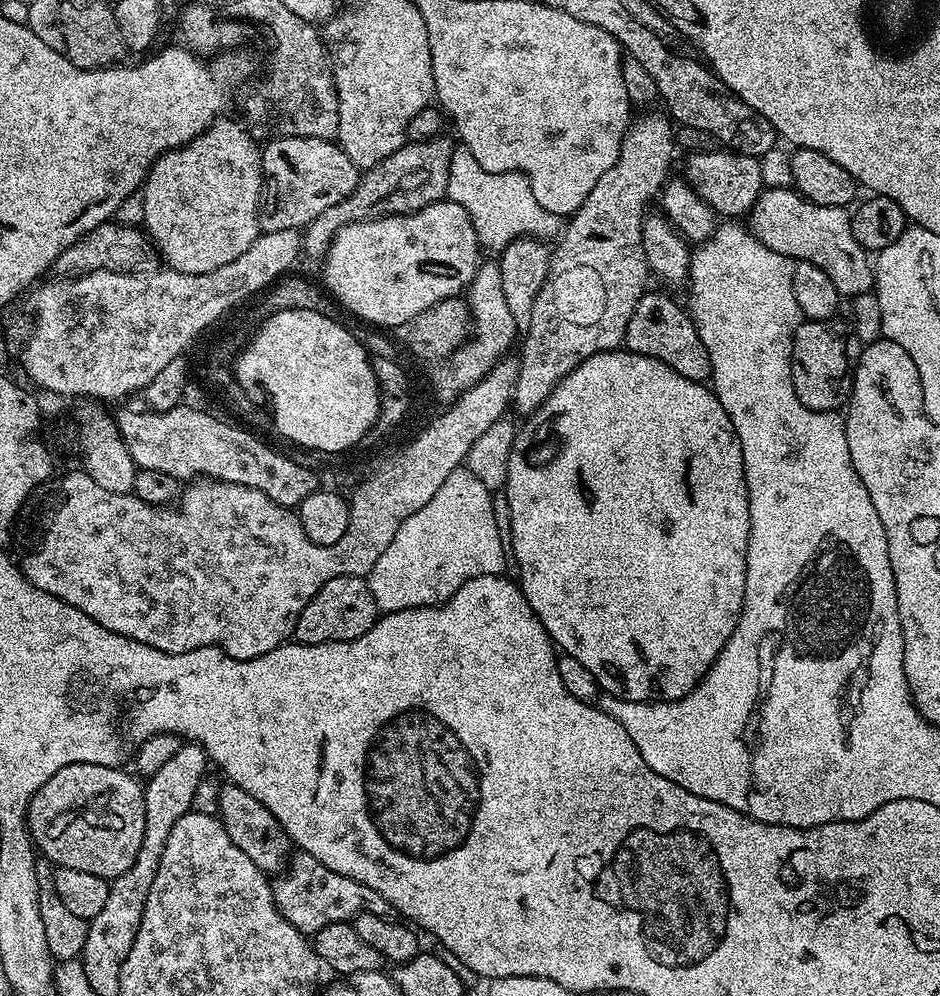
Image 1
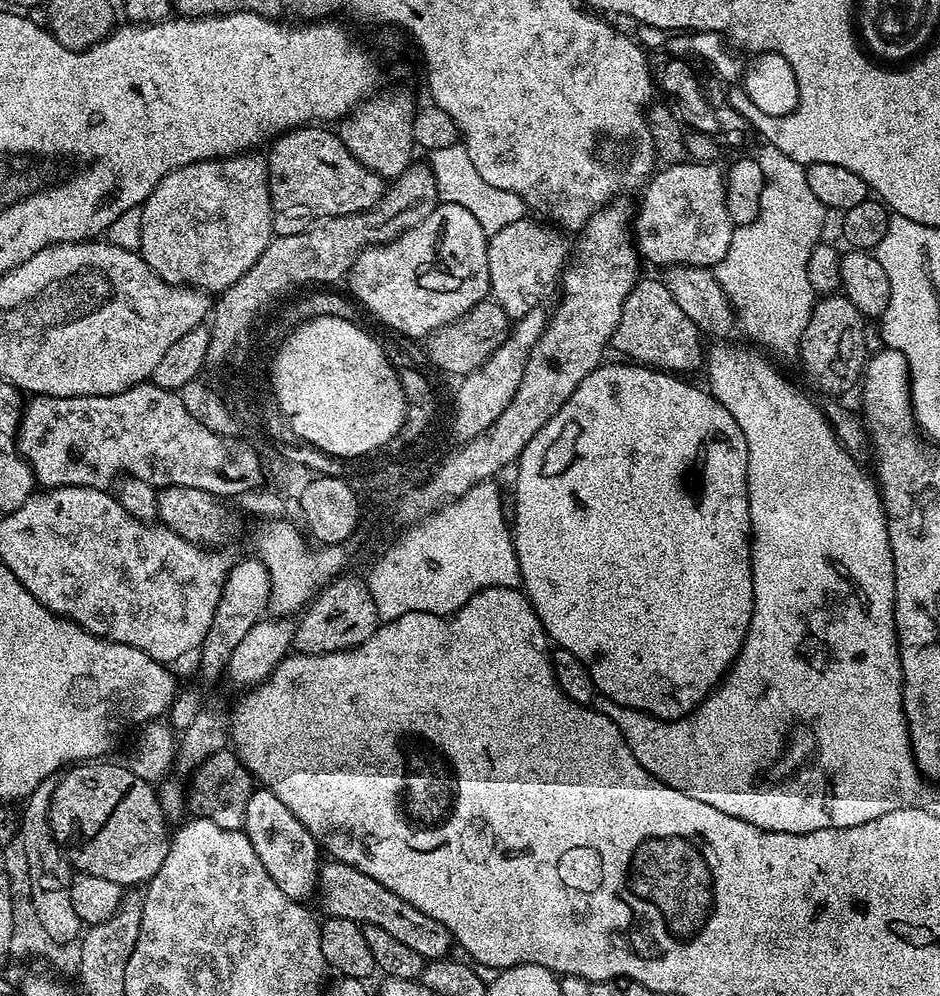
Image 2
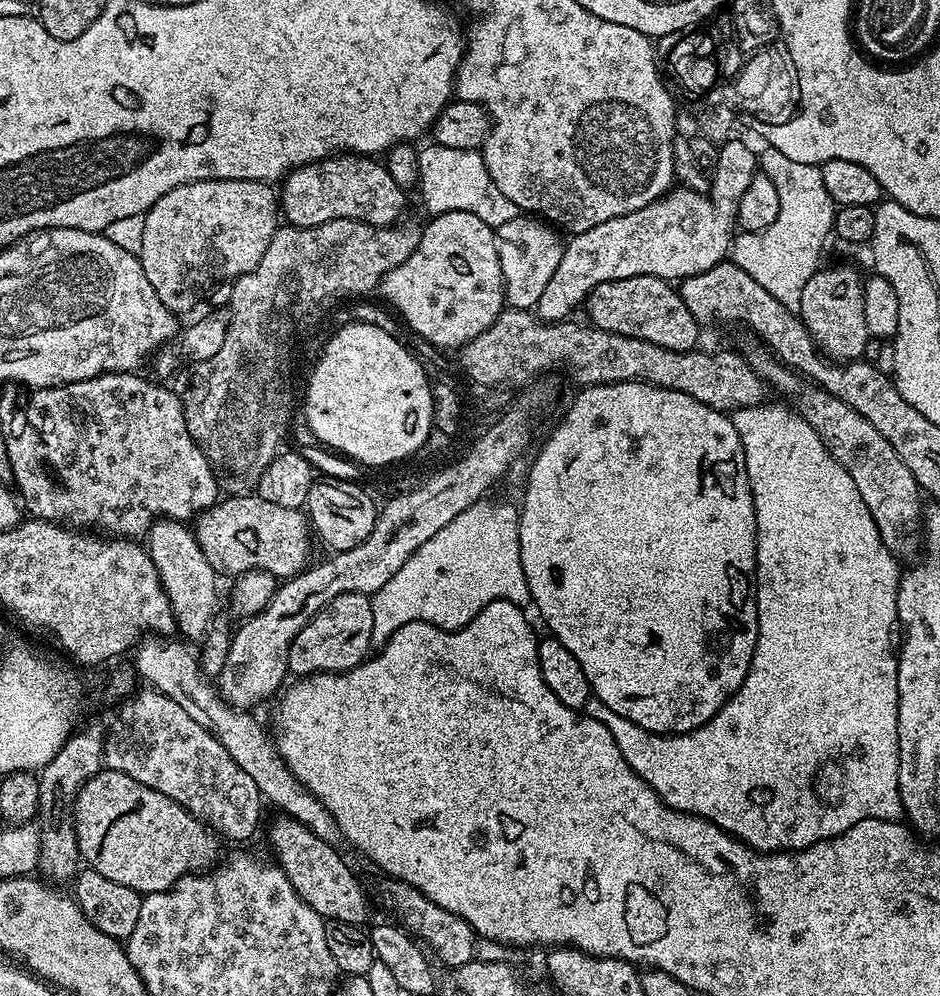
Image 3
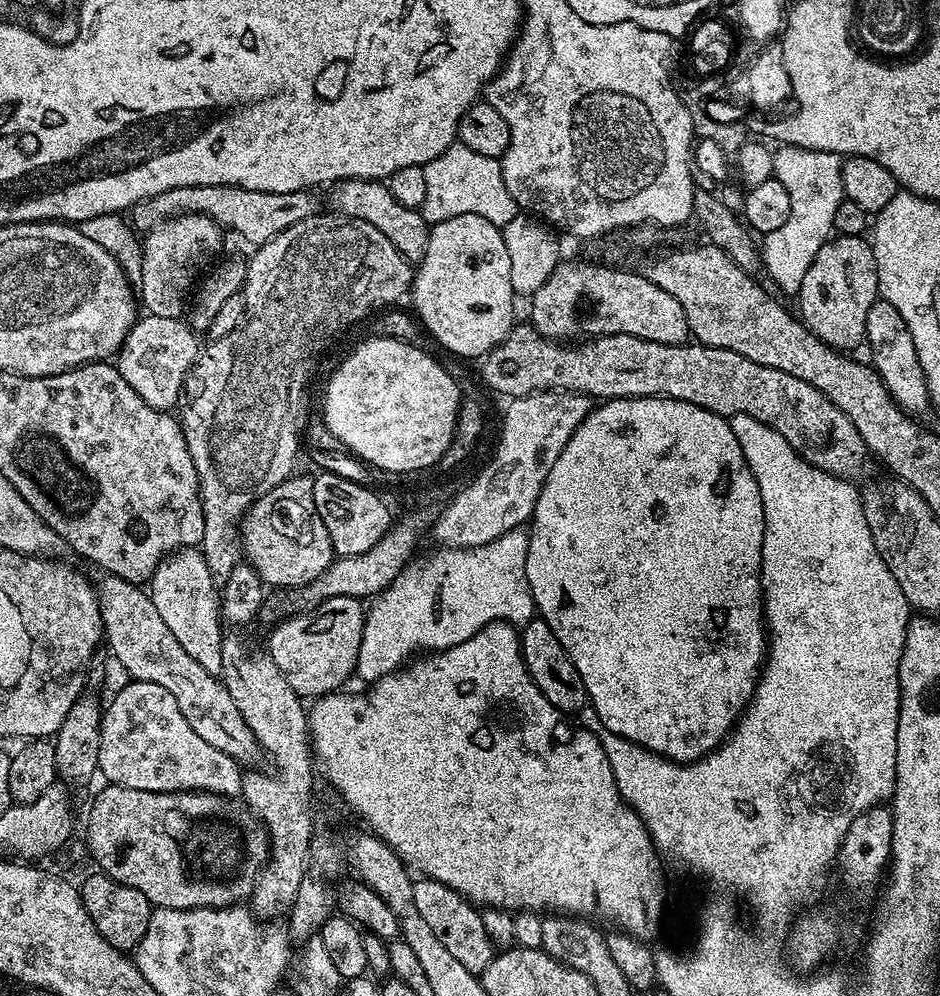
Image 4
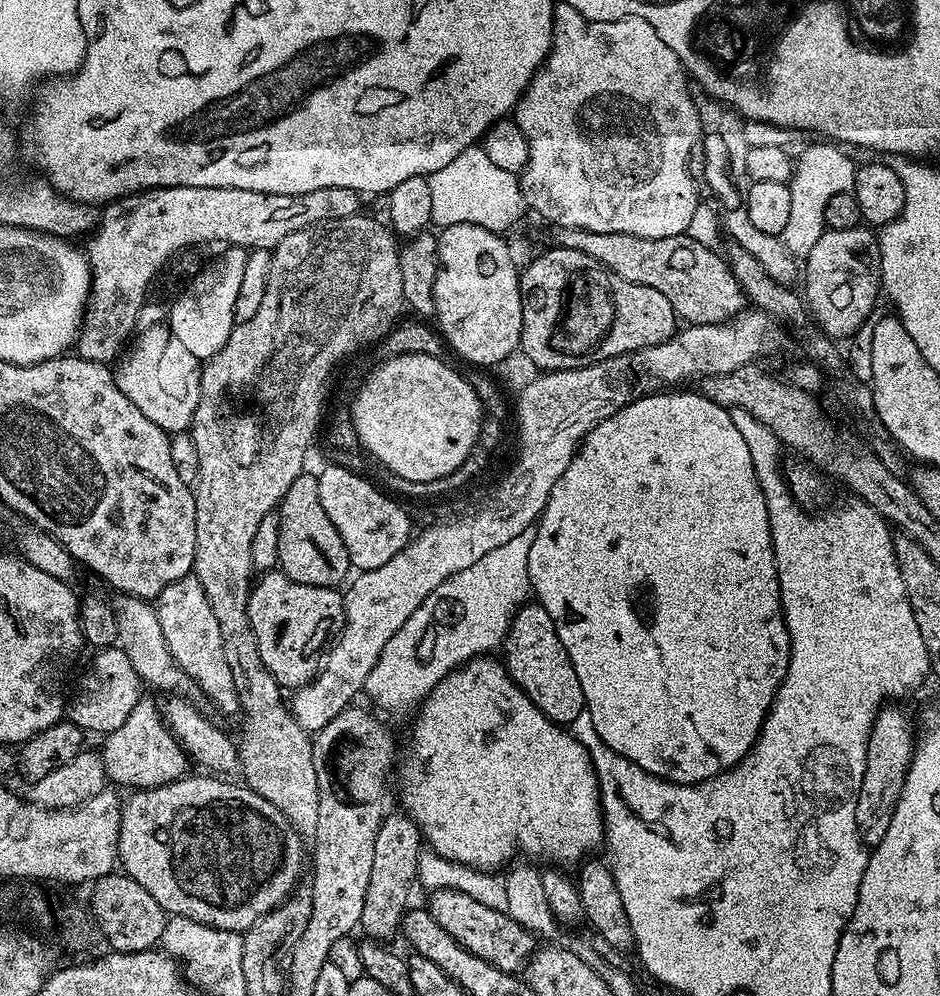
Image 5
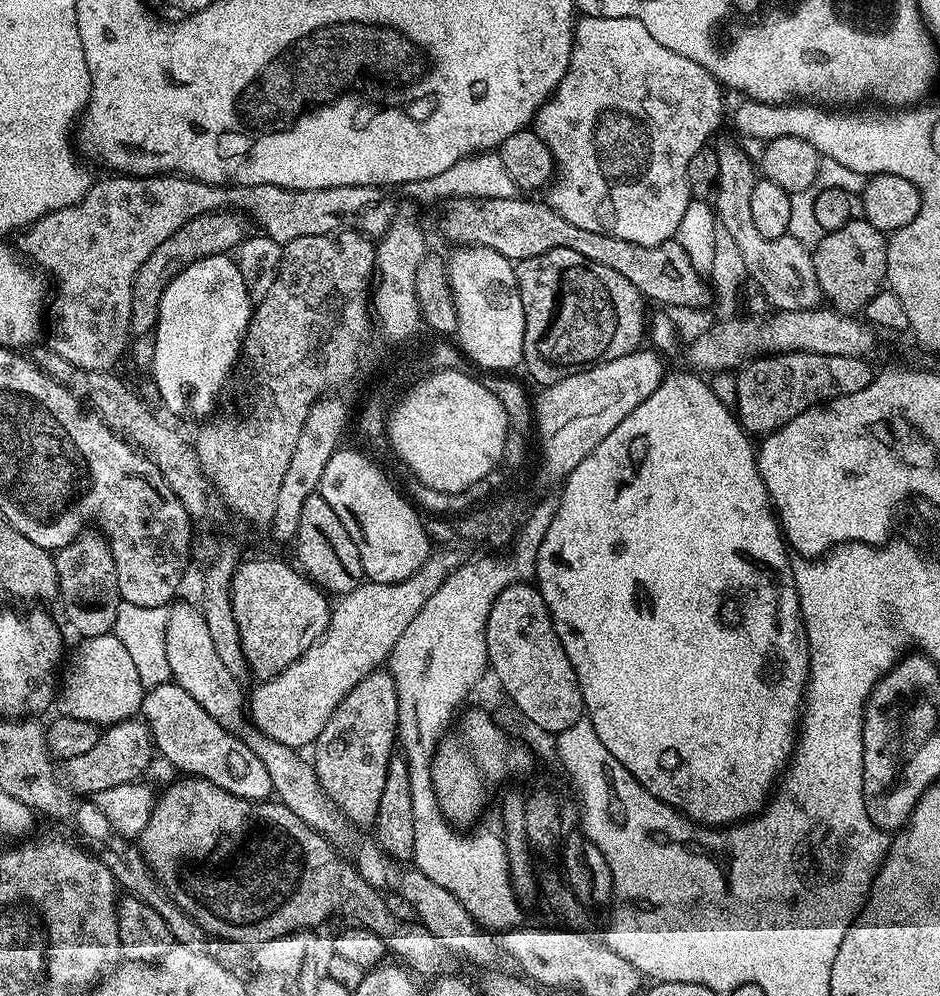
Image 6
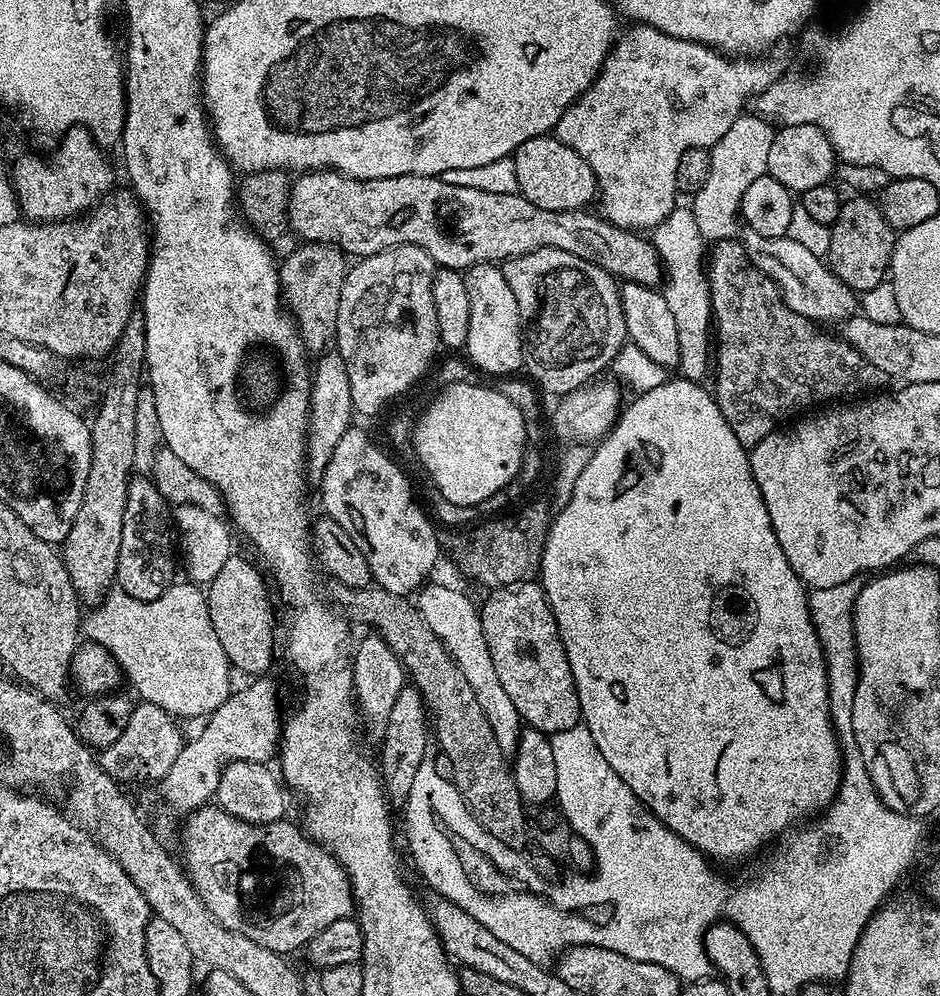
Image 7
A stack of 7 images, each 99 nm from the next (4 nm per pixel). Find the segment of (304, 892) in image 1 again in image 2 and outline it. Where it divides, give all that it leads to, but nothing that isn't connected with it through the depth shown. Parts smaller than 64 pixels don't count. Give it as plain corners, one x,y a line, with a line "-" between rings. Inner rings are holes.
325,859
320,866
318,881
318,897
320,908
325,917
350,918
358,925
373,924
382,926
393,938
405,946
411,946
422,954
424,961
443,960
451,953
454,941
450,930
442,926
442,922
430,918
430,914
422,914
418,906
410,906
403,898
398,898
394,890
386,890
382,882
374,882
370,874
362,874
362,870
354,870
354,866
346,866
340,860

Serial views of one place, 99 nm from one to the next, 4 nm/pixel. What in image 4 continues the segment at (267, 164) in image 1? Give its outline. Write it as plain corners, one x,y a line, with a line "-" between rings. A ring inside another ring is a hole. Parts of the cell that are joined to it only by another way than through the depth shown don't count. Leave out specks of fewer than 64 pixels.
342,180
331,185
330,192
333,213
370,222
370,226
382,230
382,234
394,242
397,250
408,259
409,265
419,265
426,254
430,225
424,221
420,211
399,204
394,194
390,194
387,183
379,180

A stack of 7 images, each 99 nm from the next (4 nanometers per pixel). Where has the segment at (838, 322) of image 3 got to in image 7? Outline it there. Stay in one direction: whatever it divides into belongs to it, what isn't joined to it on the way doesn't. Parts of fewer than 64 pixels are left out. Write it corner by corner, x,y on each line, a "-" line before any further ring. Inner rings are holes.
853,195
853,200
845,199
840,205
840,213
830,229
830,244
826,255
826,263
832,272
846,286
850,286
857,294
863,294
874,290
874,286
885,283
892,266
892,251
896,245
897,233
886,222
886,218
880,212
880,205
875,199
867,195

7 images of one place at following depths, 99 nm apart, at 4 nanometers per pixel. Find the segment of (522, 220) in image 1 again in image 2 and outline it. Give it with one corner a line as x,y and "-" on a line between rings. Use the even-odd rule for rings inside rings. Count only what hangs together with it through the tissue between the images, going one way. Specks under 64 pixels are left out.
451,144
446,146
446,150
434,150
427,157
426,163
432,169
434,182
438,188
441,201
445,204
457,204
466,206
474,218
478,218
478,226
486,233
493,233
502,230
504,226
509,226
512,222
525,219
526,205
518,194
510,190
498,190
498,186
490,186
490,182
482,179
482,174
474,170
474,162
464,153
463,147

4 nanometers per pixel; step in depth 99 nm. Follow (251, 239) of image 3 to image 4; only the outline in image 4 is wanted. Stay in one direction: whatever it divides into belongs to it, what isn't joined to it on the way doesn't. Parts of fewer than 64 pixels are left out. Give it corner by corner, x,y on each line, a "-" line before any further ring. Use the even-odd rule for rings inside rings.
197,212
172,216
149,230
142,240
142,278
138,281
138,300
143,311
150,316
181,319
198,281
217,259
215,256
223,250
224,236
226,237
225,229
209,216

